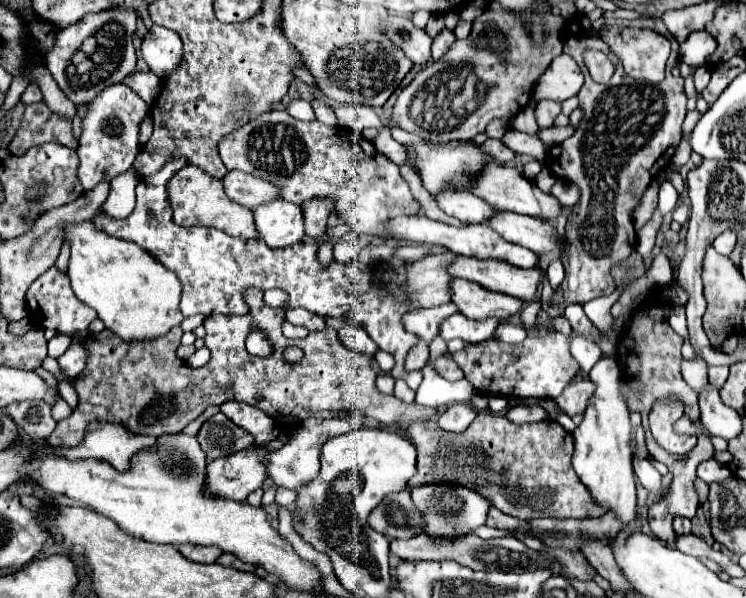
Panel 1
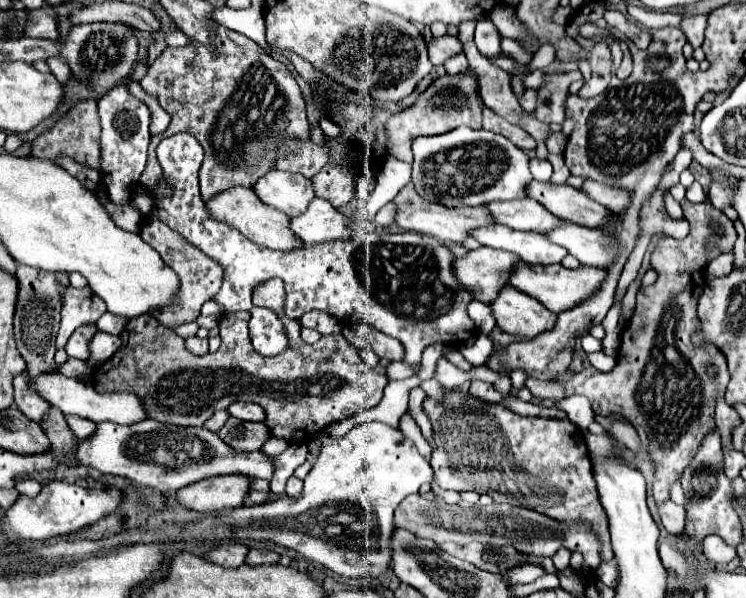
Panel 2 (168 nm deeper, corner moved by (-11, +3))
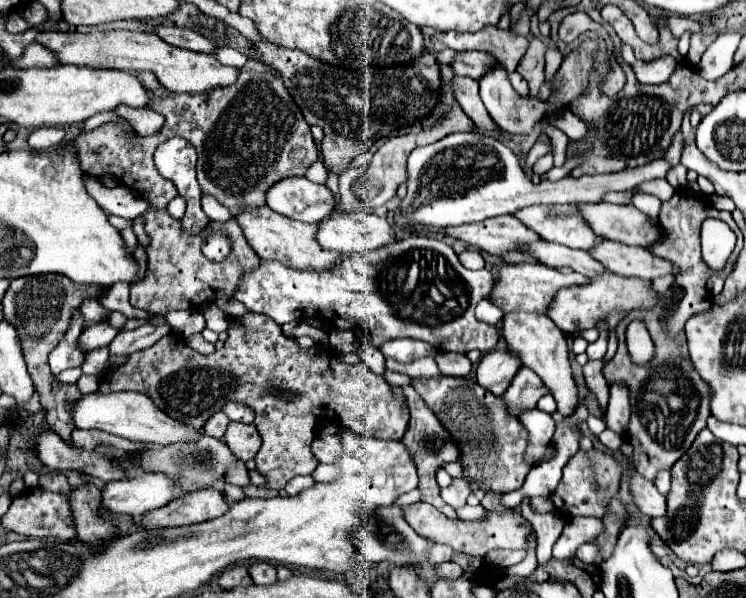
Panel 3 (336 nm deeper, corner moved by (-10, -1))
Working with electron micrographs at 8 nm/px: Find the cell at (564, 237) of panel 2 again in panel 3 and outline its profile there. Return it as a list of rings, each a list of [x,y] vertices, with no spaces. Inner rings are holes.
[[[602,241],[594,247],[594,259],[598,259],[608,271],[624,277],[640,277],[640,279],[656,279],[662,275],[676,275],[678,267],[668,263],[666,259],[646,251],[642,247],[632,247],[616,241]]]

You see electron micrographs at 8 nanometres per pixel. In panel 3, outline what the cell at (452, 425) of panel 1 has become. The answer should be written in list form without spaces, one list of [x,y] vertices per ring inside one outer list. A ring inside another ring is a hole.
[[[496,349],[490,353],[484,353],[478,367],[476,377],[482,387],[486,387],[496,397],[502,395],[502,391],[508,389],[512,377],[522,367],[522,361],[514,351],[510,349]]]

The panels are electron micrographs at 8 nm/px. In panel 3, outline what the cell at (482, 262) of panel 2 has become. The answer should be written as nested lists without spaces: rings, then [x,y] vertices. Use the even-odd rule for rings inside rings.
[[[506,263],[498,271],[498,281],[494,283],[490,291],[490,299],[504,311],[530,311],[530,313],[540,313],[546,315],[550,309],[550,303],[554,301],[558,289],[572,287],[572,285],[584,285],[590,283],[588,277],[578,275],[578,273],[560,273],[558,269],[550,269],[546,265],[530,265],[530,263]]]

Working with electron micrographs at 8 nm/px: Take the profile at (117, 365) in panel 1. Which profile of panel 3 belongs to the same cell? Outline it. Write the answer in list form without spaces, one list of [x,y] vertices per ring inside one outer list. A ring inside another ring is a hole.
[[[248,313],[244,317],[232,319],[227,329],[228,338],[220,351],[210,355],[202,355],[188,347],[188,343],[178,335],[170,333],[162,337],[154,347],[136,351],[130,355],[128,363],[118,369],[108,369],[100,377],[102,393],[116,391],[138,391],[150,395],[150,399],[166,411],[172,419],[182,423],[190,423],[192,427],[204,427],[204,423],[220,411],[228,401],[238,401],[256,411],[256,429],[262,437],[262,447],[256,455],[256,471],[266,477],[266,487],[280,491],[284,485],[296,475],[312,475],[318,461],[310,451],[310,443],[316,437],[316,421],[320,413],[320,423],[330,421],[334,415],[338,423],[354,429],[360,435],[382,437],[382,439],[400,439],[408,427],[408,409],[406,405],[392,393],[390,385],[382,375],[376,375],[364,361],[358,365],[342,363],[328,347],[298,347],[296,339],[286,337],[278,323],[266,319],[266,315]]]

